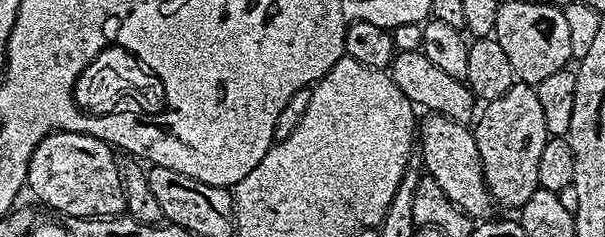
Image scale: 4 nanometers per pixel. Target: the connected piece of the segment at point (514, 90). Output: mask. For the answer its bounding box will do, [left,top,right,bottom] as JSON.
[472,80,547,208]

